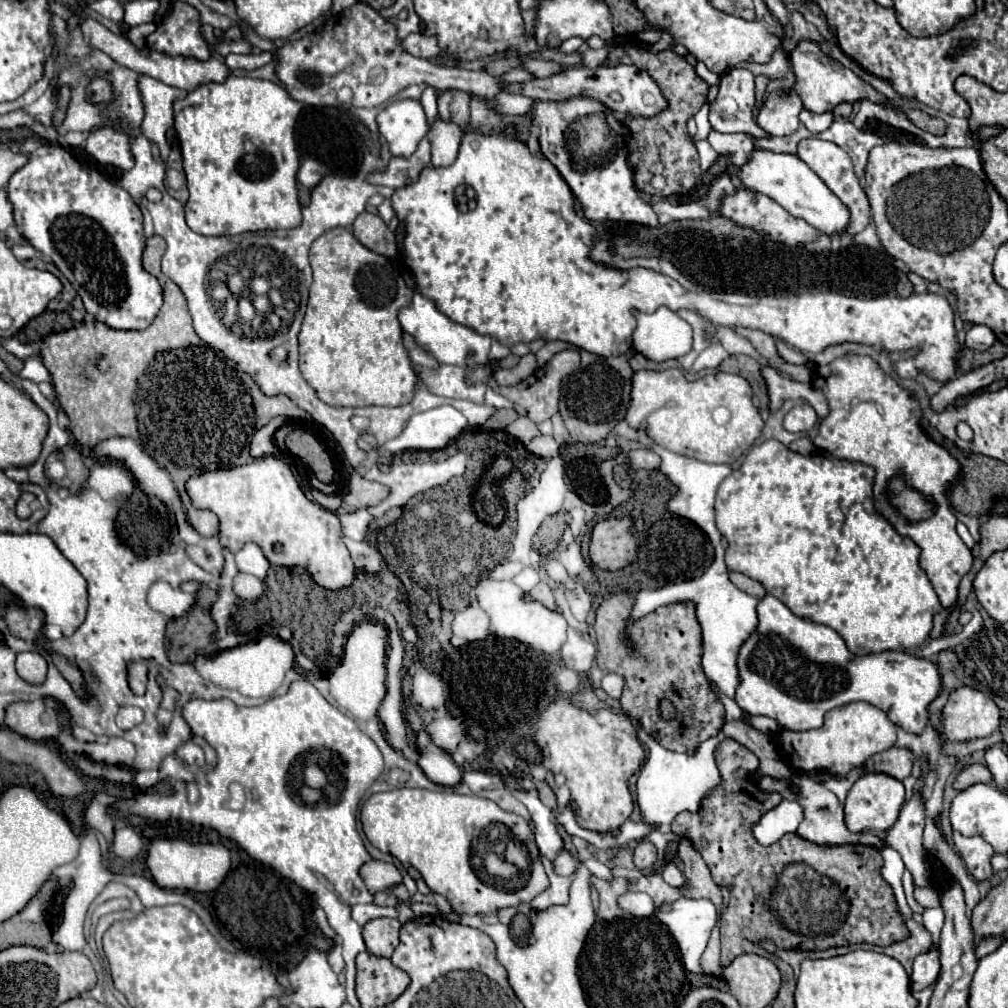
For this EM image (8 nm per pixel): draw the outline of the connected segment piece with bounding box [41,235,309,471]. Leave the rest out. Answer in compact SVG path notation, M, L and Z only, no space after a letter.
M159 235L147 239L143 249L143 267L155 275L165 291L165 303L159 309L155 321L143 331L117 331L105 323L81 323L69 331L53 333L43 339L41 357L53 377L53 387L61 409L69 417L69 431L73 445L95 449L95 445L109 437L131 437L147 453L151 453L163 467L205 467L211 471L217 467L237 467L253 461L249 455L249 443L253 433L277 415L307 419L309 413L297 407L289 397L275 395L265 397L247 373L241 373L237 365L227 361L221 353L215 353L203 343L191 325L191 315L181 289L161 273L161 257L165 253L165 241Z

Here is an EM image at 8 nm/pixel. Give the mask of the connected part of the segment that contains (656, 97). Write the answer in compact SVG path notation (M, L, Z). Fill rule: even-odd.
M615 65L615 67L597 67L597 69L565 69L559 75L547 77L547 79L533 79L527 83L511 85L507 91L521 93L531 99L543 99L543 101L563 101L575 95L593 97L601 103L605 103L611 111L617 113L631 113L633 117L653 117L669 105L665 95L661 93L659 85L649 77L647 71L637 69L635 65Z

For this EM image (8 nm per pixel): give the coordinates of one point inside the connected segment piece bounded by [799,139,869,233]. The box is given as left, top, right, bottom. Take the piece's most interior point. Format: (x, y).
(831, 163)

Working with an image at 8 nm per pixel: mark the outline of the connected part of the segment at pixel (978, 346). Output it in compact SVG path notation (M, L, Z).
M973 325L967 331L967 339L965 339L965 347L973 349L973 351L987 351L991 345L995 343L995 335L989 327L985 325Z

